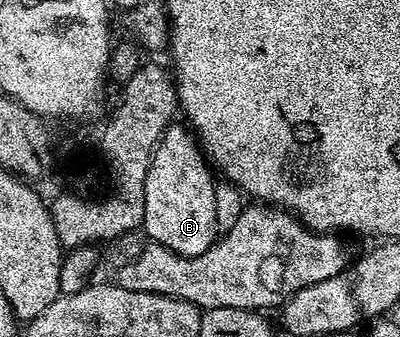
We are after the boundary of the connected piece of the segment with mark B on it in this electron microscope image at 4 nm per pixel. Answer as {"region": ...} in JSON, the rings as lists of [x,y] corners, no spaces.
{"region":[[[179,122],[169,124],[168,129],[165,130],[160,141],[157,142],[152,155],[150,170],[146,174],[142,232],[148,235],[147,239],[151,243],[166,246],[180,256],[197,256],[216,243],[218,239],[216,215],[214,214],[214,190],[216,184],[214,179],[212,180],[213,169],[210,167],[201,145],[198,143],[197,137],[183,123],[181,124]]]}

